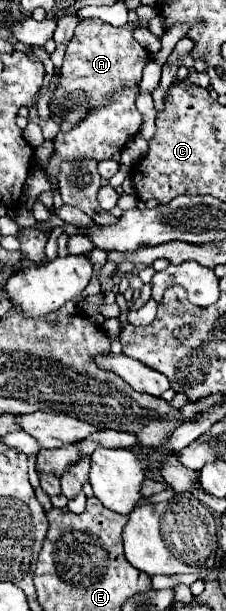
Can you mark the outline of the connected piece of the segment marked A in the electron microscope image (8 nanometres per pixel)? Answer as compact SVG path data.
M83 19L67 45L59 85L49 101L53 121L79 123L87 111L105 105L117 87L135 87L141 81L141 71L149 61L149 53L133 39L133 27L113 27L101 19Z

